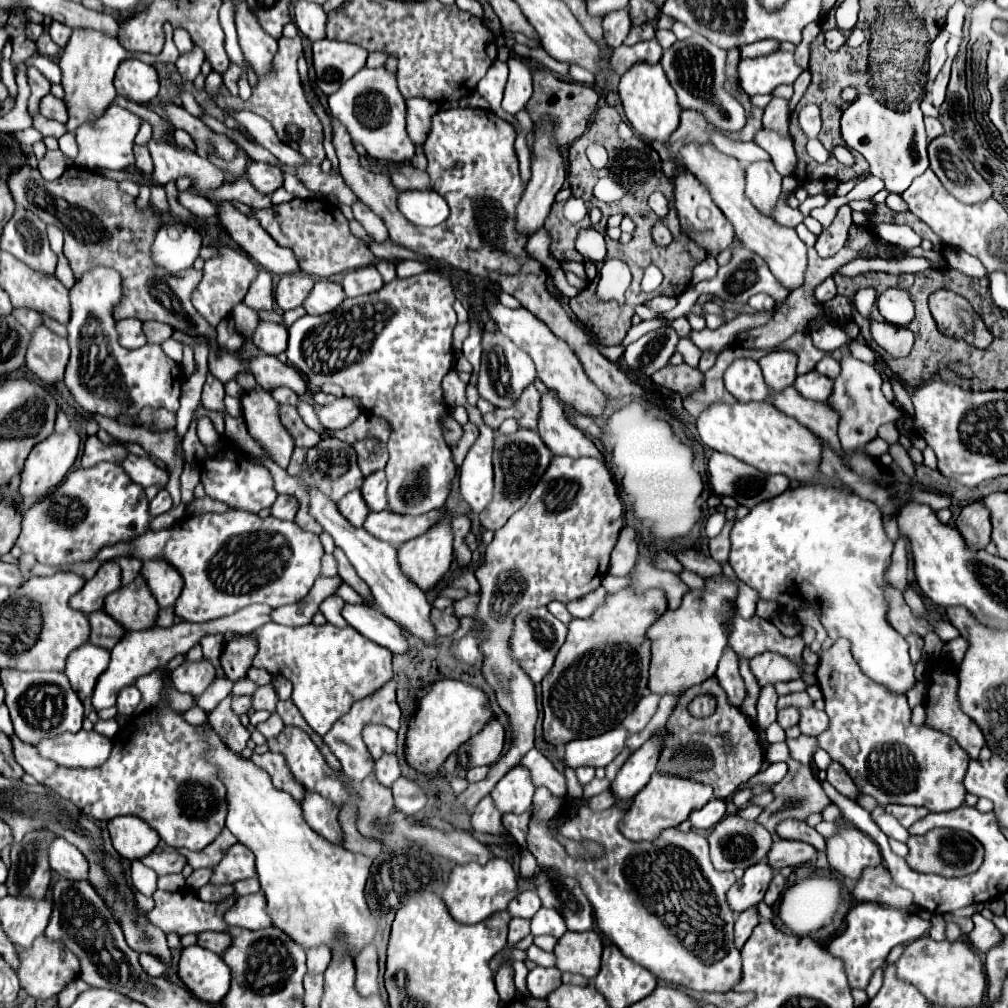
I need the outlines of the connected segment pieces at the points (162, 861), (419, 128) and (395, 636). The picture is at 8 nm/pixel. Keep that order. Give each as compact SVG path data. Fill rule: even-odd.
M162 850L162 852L152 852L146 858L142 858L142 862L152 868L158 876L164 874L172 874L172 872L182 872L182 868L186 866L186 858L176 852L176 850Z
M410 98L406 100L408 106L408 130L412 130L412 142L416 146L422 146L426 142L426 136L430 134L430 120L438 112L438 104L430 102L426 98Z
M346 604L342 616L350 626L354 626L360 634L370 638L372 642L392 650L394 654L408 654L410 646L406 636L402 634L402 628L394 620L378 612L378 608Z

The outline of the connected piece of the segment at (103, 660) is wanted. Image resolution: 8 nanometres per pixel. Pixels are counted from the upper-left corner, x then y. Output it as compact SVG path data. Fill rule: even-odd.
M82 644L68 656L64 674L68 676L70 686L74 688L80 700L92 694L94 684L98 676L108 668L108 662L110 662L110 652L94 644Z

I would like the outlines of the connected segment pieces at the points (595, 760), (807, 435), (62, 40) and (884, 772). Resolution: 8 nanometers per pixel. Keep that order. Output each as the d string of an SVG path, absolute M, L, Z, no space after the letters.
M618 726L594 738L568 742L564 748L564 762L568 768L574 770L578 766L592 766L592 768L606 766L622 752L626 738L628 732L622 726Z
M770 402L760 404L712 404L704 410L696 420L698 434L702 442L716 450L730 454L760 472L766 474L784 474L790 480L798 480L800 484L812 484L814 478L820 476L818 464L822 462L822 440L814 436L806 426L798 420L778 412Z
M52 22L52 26L50 26L50 36L52 36L52 40L60 46L60 48L64 48L66 46L66 42L68 42L68 38L70 38L70 28L68 26L64 26L64 24L60 24L60 22Z
M836 640L830 650L820 652L820 662L816 670L818 686L822 688L826 700L826 714L830 716L830 728L818 736L820 748L830 754L832 760L840 762L848 776L854 780L862 794L870 794L880 806L886 804L912 804L934 810L952 810L964 804L966 788L964 774L970 756L946 734L910 724L910 708L906 696L892 696L884 686L870 680L850 652L848 640Z

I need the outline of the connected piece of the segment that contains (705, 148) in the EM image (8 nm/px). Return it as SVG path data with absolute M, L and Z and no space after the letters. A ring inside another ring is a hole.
M698 142L686 144L680 150L680 158L684 160L684 166L690 168L690 172L708 186L718 208L722 208L722 212L734 224L736 242L742 242L744 246L758 252L766 260L770 272L780 280L780 284L788 292L800 288L804 284L804 272L806 272L806 266L808 266L806 244L798 238L794 228L778 226L774 220L762 216L754 208L754 204L750 204L750 198L744 194L744 174L746 172L740 166L740 162L732 156L718 152L712 144L698 144Z

